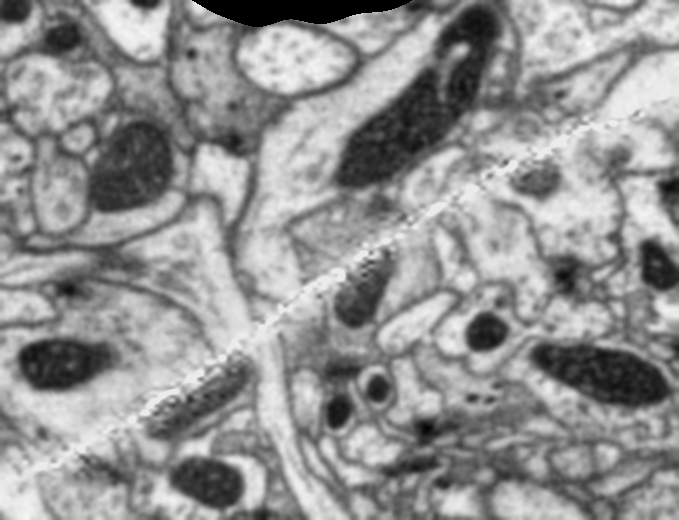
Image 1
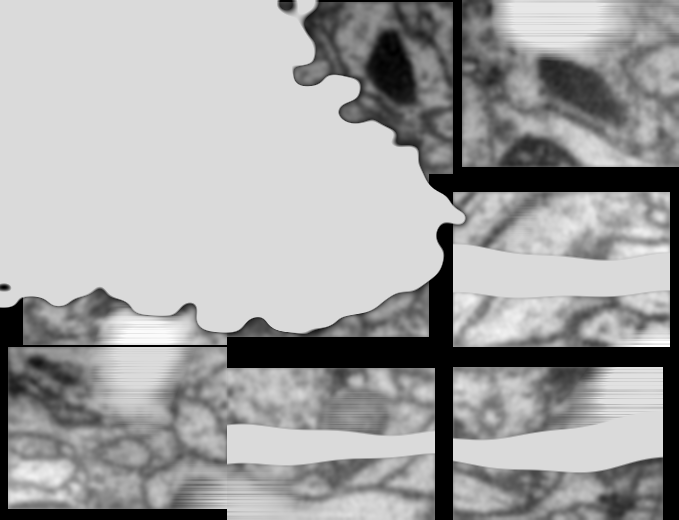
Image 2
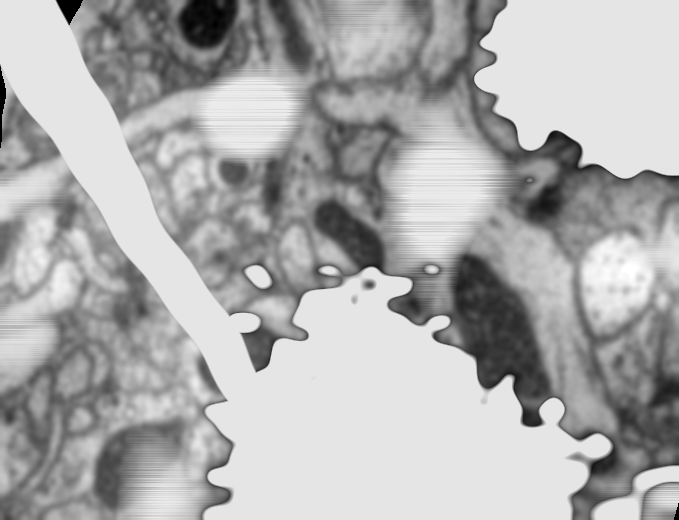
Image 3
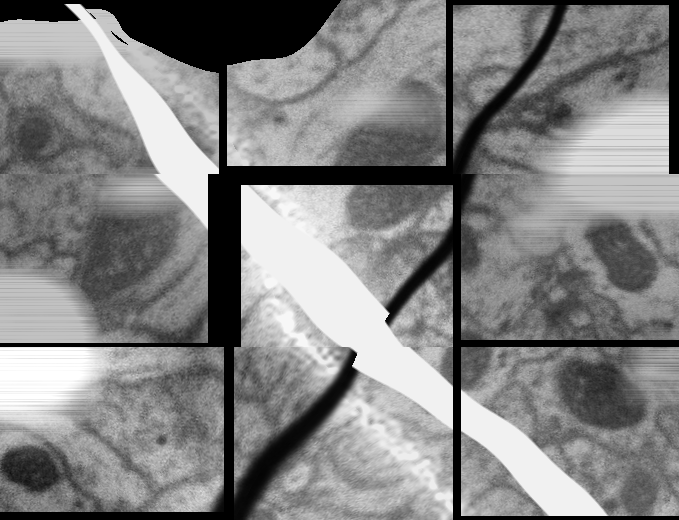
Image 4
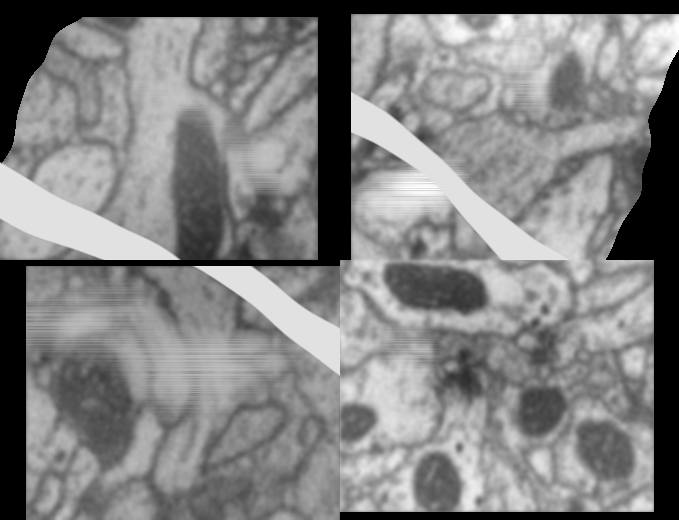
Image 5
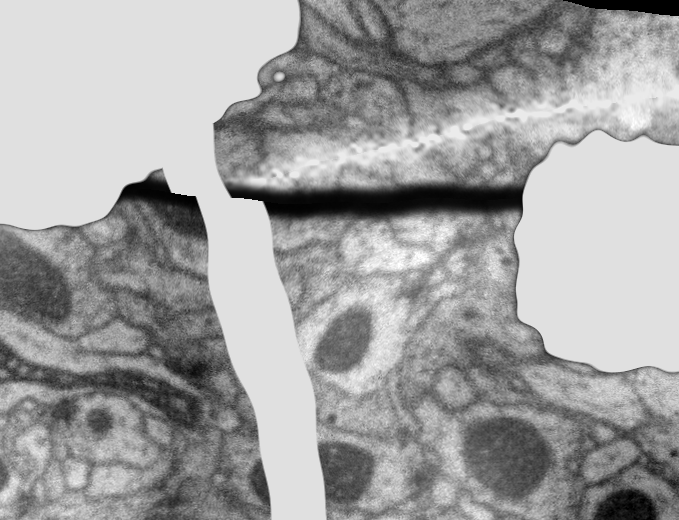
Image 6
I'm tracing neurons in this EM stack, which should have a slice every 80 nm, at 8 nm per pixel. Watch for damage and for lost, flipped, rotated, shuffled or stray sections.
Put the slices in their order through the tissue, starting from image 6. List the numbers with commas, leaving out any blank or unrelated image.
6, 2, 5, 4, 3, 1

